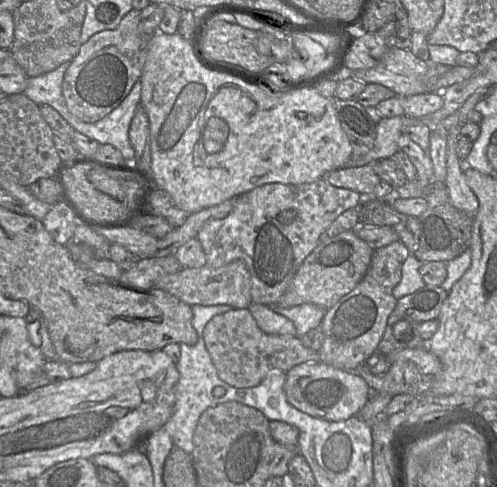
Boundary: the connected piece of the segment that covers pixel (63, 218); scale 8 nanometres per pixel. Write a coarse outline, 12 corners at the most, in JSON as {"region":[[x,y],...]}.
{"region":[[62,200],[52,205],[42,223],[63,246],[78,224]]}

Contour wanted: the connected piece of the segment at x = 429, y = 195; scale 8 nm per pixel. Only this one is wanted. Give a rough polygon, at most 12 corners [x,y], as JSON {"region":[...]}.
{"region":[[434,181],[421,197],[421,263],[447,263],[470,248],[474,218]]}

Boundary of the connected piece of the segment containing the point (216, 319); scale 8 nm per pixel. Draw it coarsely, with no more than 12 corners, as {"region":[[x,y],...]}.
{"region":[[248,308],[203,336],[219,378],[255,387],[320,362],[300,337],[263,332]]}

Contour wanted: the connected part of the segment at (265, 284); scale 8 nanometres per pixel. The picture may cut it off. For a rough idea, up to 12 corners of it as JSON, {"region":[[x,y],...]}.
{"region":[[323,178],[238,196],[197,239],[235,260],[252,303],[276,306],[358,192]]}

